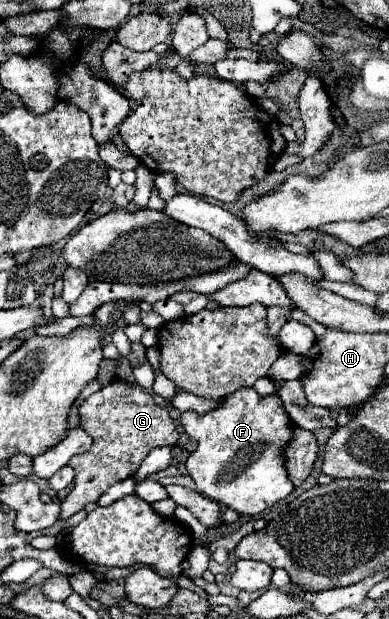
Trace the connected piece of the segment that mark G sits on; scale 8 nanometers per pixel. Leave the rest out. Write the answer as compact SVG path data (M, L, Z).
M113 380L109 386L103 386L101 390L97 390L95 394L91 394L81 404L79 414L81 414L81 426L87 428L87 432L91 432L91 436L93 436L93 446L89 448L89 452L77 454L77 456L73 456L69 460L69 466L73 466L73 470L75 470L75 488L63 500L59 520L69 520L73 514L77 514L79 510L83 510L85 504L97 502L101 498L101 494L111 484L121 482L121 480L133 476L137 472L137 468L141 466L143 458L149 454L149 450L161 448L161 446L169 446L169 444L177 444L177 440L179 440L179 432L177 432L175 422L169 416L167 408L155 404L155 400L151 398L151 394L147 390L143 390L141 386L135 386L135 384Z

